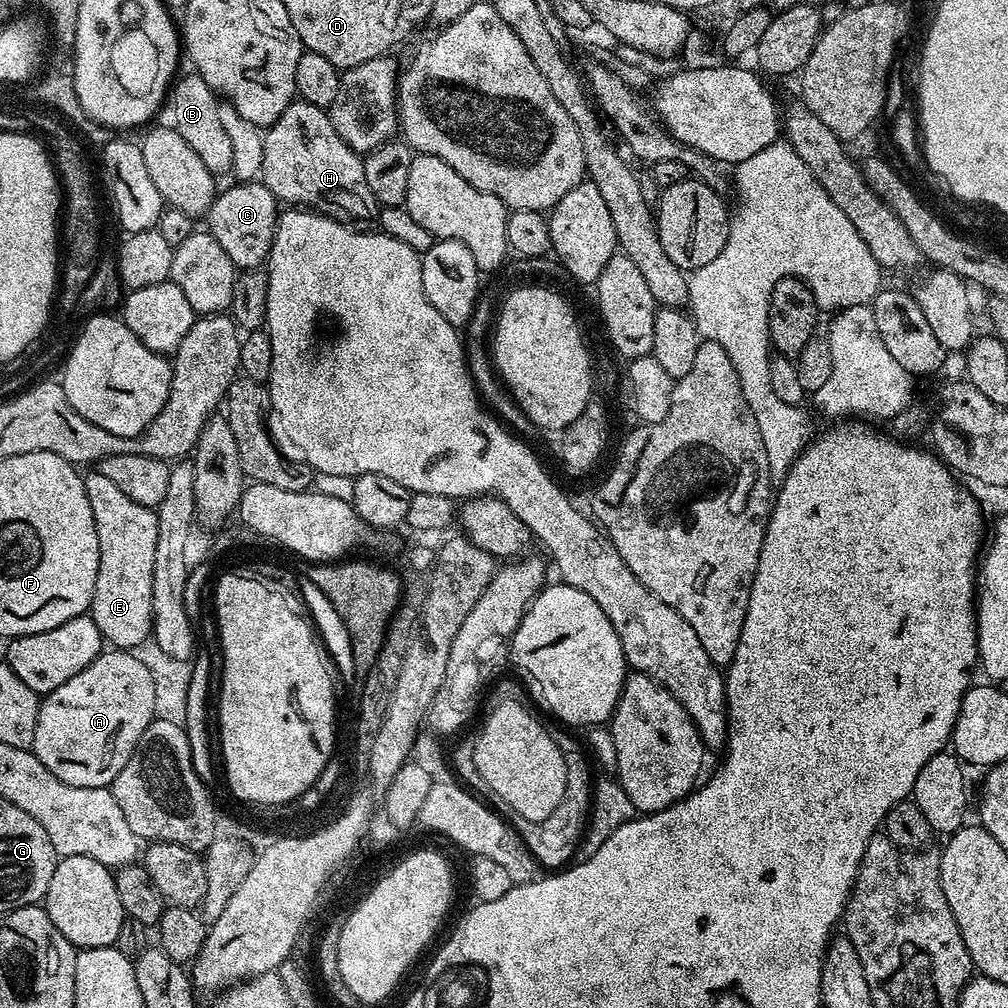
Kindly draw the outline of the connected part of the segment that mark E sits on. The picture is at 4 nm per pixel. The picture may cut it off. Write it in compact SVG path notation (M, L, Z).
M99 470L84 476L86 498L90 498L90 510L94 510L94 526L98 534L98 582L94 582L94 598L90 615L98 626L100 635L113 649L136 650L139 644L149 643L152 634L152 587L154 586L154 550L158 546L158 518L155 511L138 506L134 498L122 494L122 490Z

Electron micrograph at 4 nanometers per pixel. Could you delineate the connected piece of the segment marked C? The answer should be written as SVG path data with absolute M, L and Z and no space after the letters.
M236 182L233 188L228 188L217 195L216 201L210 206L206 217L207 231L212 237L230 254L230 258L240 270L256 270L267 261L268 251L272 249L272 239L276 233L276 222L278 219L278 201L276 195L262 182Z

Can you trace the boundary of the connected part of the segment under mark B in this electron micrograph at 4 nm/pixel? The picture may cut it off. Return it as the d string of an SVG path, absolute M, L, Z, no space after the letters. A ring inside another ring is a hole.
M181 75L169 87L168 94L158 113L159 127L174 130L174 134L181 136L197 152L198 158L206 162L206 166L212 173L231 173L234 149L230 146L230 137L226 135L222 122L218 119L221 101L212 88L206 86L206 82L200 75L191 75L184 77Z

